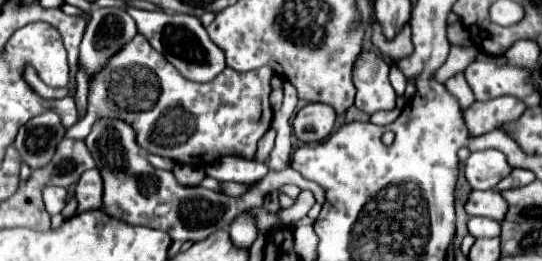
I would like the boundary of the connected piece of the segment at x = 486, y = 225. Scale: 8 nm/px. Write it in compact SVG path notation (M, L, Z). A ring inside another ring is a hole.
M471 217L469 223L469 233L479 239L479 237L499 237L501 235L501 223L487 219L487 217Z

